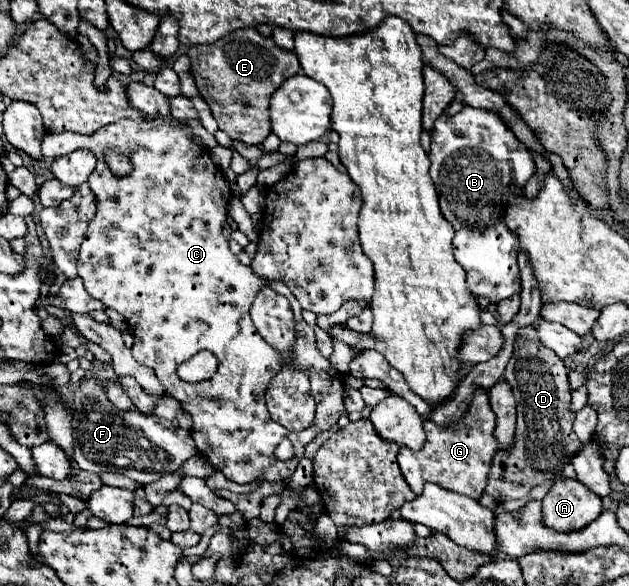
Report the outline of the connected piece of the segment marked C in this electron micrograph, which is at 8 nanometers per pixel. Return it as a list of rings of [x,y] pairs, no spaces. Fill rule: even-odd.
[[[121,119],[113,125],[107,125],[105,129],[99,129],[93,137],[81,137],[77,133],[57,133],[57,135],[47,133],[43,139],[45,157],[55,159],[59,155],[67,155],[77,149],[89,149],[97,157],[97,167],[89,175],[89,185],[97,197],[97,213],[89,223],[89,229],[85,233],[79,251],[79,263],[77,263],[79,277],[83,279],[87,293],[93,299],[103,301],[109,309],[119,311],[127,319],[131,331],[135,331],[133,357],[143,365],[151,367],[159,383],[165,387],[165,393],[175,397],[183,409],[191,415],[193,421],[191,437],[197,445],[197,451],[217,471],[221,471],[229,481],[235,483],[255,483],[255,481],[279,483],[289,479],[295,473],[299,459],[305,455],[307,443],[313,437],[317,437],[321,431],[327,431],[337,423],[339,413],[345,409],[343,405],[345,385],[339,379],[341,375],[331,367],[329,359],[325,359],[319,353],[315,345],[313,327],[309,327],[303,321],[299,301],[289,293],[285,285],[281,285],[281,281],[273,283],[275,291],[285,295],[291,301],[295,323],[299,325],[295,327],[295,345],[289,353],[289,359],[283,359],[279,351],[275,351],[269,343],[265,343],[263,337],[257,333],[255,325],[251,323],[249,307],[253,303],[253,295],[257,295],[257,291],[265,285],[265,279],[255,275],[251,267],[241,265],[237,255],[229,251],[229,243],[223,235],[223,225],[227,221],[231,187],[223,171],[217,169],[209,153],[191,139],[189,127],[151,125],[147,121],[137,123],[131,119]],[[105,149],[127,155],[135,165],[133,175],[121,179],[115,177],[103,159]],[[203,349],[213,351],[215,357],[219,359],[217,373],[209,381],[201,381],[201,383],[181,381],[175,373],[177,365],[181,361],[191,359],[195,353]],[[283,363],[289,363],[291,367],[311,377],[317,415],[315,415],[315,423],[301,433],[287,431],[281,425],[273,423],[265,405],[265,391],[269,387],[269,381],[281,371]],[[283,437],[287,437],[295,449],[289,461],[281,461],[273,455],[275,447],[281,443]]]

